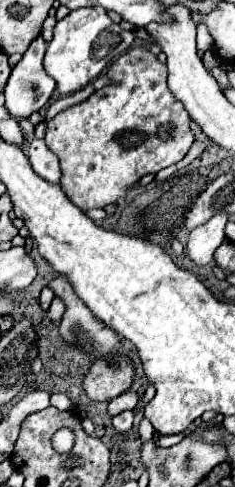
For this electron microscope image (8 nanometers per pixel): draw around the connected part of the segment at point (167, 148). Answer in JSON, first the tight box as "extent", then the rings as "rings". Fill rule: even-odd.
{"extent":[46,47,194,211],"rings":[[[134,47],[120,55],[108,69],[110,85],[96,91],[92,97],[88,97],[84,103],[74,105],[62,113],[58,113],[54,119],[50,119],[48,131],[46,131],[46,145],[58,155],[60,159],[60,185],[70,197],[70,201],[80,207],[82,211],[94,209],[94,207],[106,207],[110,203],[118,203],[118,199],[126,197],[126,191],[138,183],[148,173],[158,173],[160,169],[178,163],[186,157],[188,149],[194,143],[194,133],[190,131],[190,115],[184,109],[184,105],[170,93],[166,85],[166,65],[162,65],[156,55],[152,55],[144,47]],[[172,123],[174,131],[168,141],[162,141],[156,137],[156,129],[160,125]]]}

